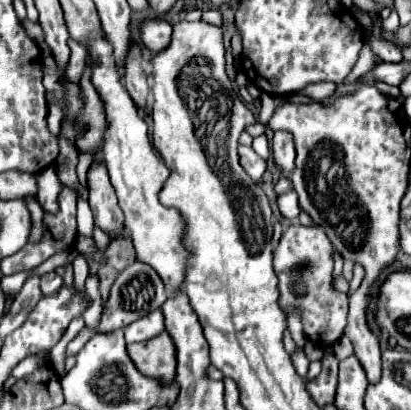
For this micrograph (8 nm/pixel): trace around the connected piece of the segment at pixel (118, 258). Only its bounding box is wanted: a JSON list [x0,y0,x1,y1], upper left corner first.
[83,237,137,305]

